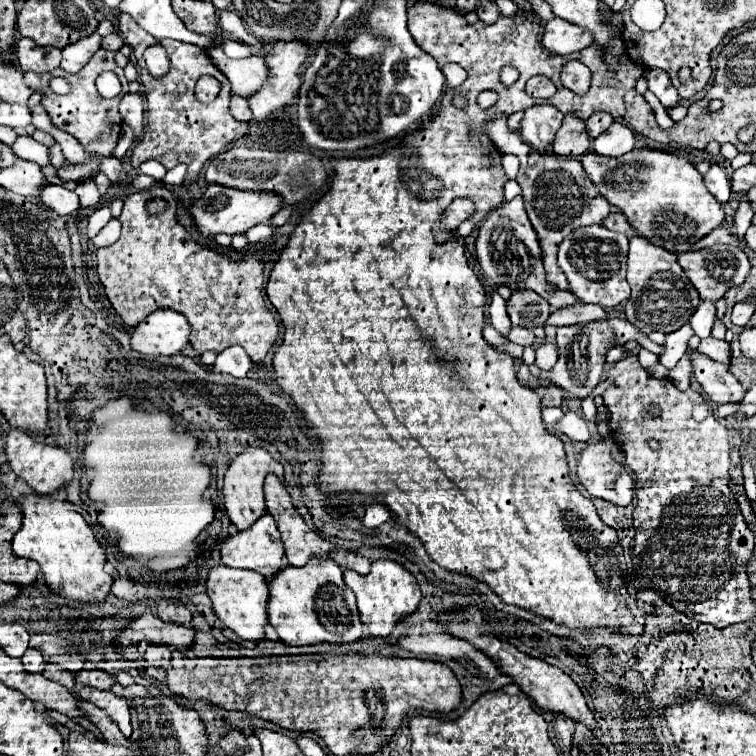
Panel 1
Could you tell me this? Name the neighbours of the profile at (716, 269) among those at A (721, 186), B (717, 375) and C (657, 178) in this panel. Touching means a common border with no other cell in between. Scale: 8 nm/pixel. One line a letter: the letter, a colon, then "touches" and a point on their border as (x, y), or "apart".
A: apart
B: apart
C: touches (684, 251)

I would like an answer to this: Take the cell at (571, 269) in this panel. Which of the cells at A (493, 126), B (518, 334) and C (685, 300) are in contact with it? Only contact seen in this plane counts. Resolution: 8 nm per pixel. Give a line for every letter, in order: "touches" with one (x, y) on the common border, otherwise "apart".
A: touches (558, 247)
B: apart
C: touches (626, 273)

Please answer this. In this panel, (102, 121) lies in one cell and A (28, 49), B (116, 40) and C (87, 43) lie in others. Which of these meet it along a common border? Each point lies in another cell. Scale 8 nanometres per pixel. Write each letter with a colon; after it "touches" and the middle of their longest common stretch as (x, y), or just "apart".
A: touches (41, 73)
B: touches (107, 49)
C: touches (82, 67)

